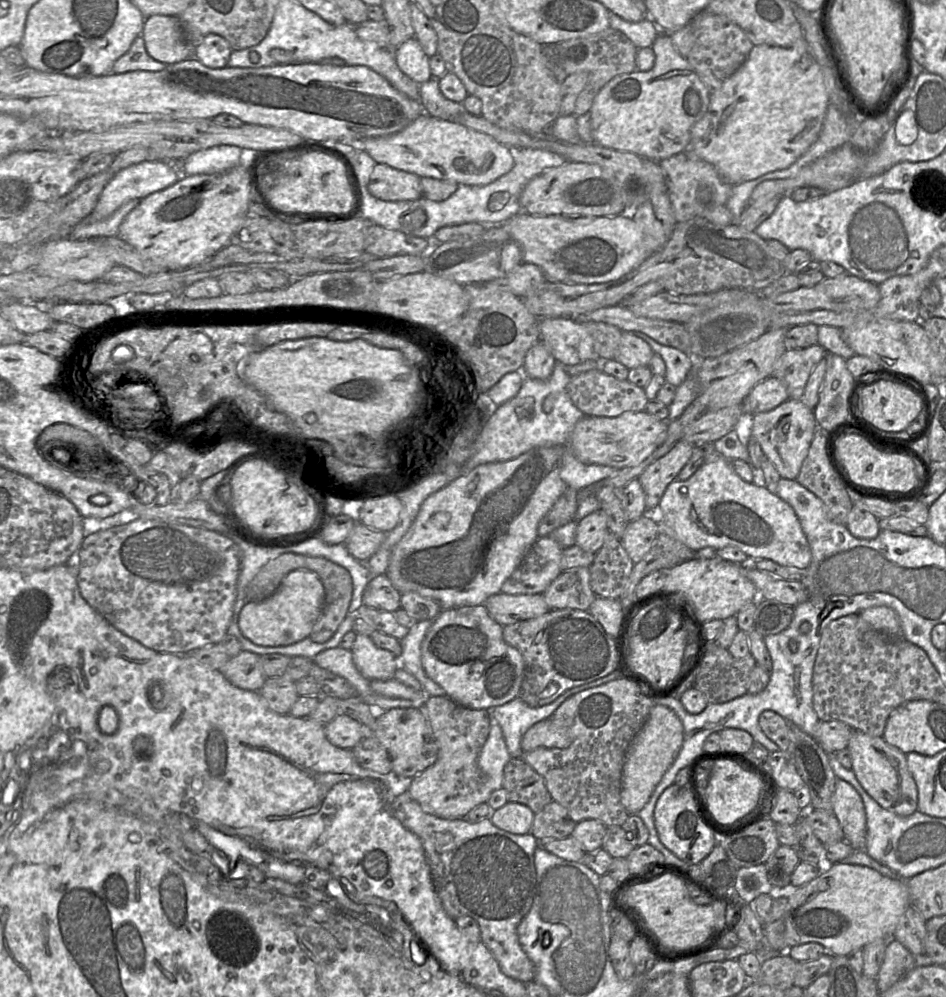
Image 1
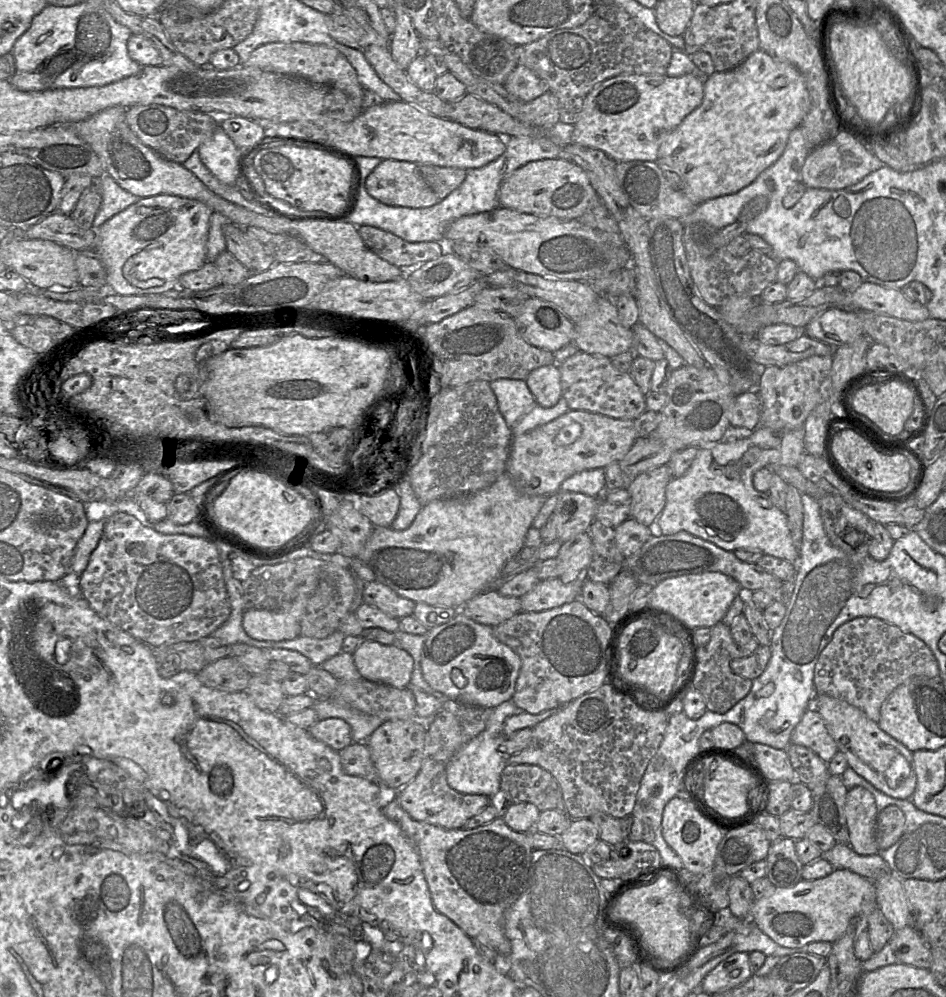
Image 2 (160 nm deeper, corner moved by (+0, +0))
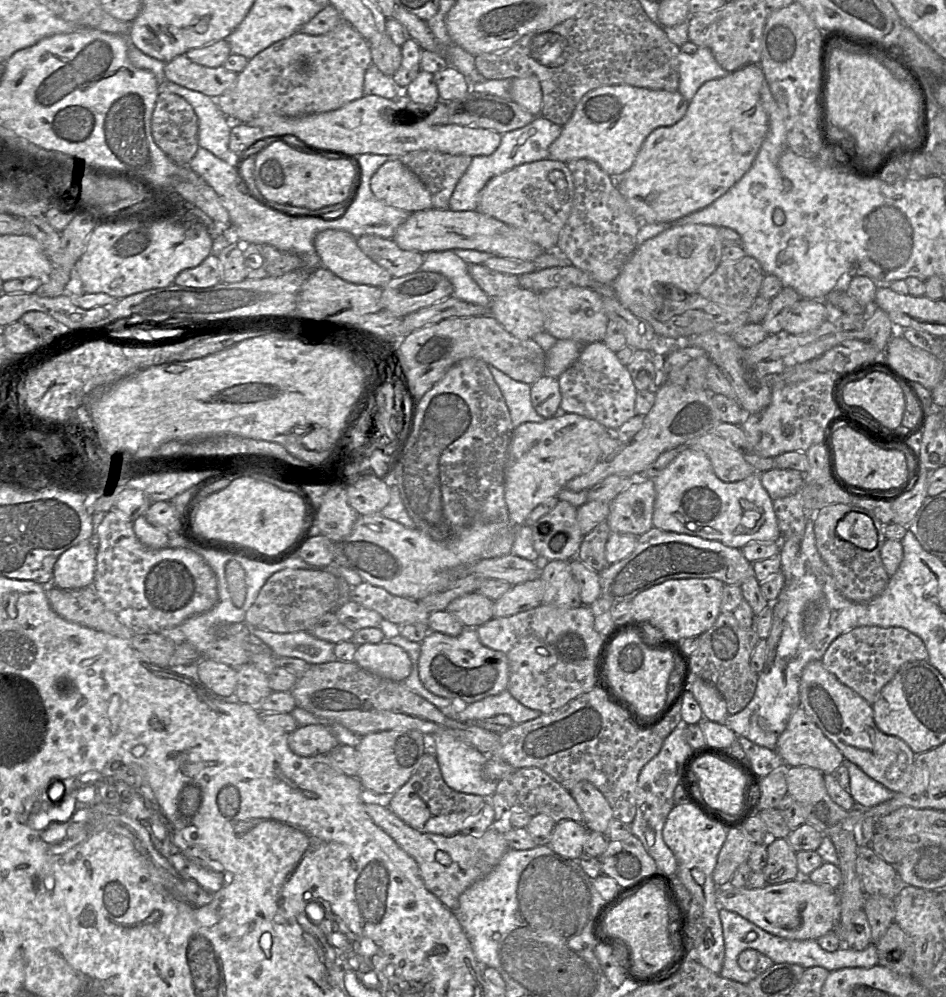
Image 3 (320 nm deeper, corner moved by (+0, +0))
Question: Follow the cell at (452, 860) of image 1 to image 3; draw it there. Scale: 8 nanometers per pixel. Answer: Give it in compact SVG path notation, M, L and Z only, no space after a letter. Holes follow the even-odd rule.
M365 803L365 810L373 822L415 860L427 890L452 912L457 910L461 894L471 885L486 877L509 849L504 837L504 828L497 825L485 831L481 836L461 833L444 836L412 828L396 816L389 807Z

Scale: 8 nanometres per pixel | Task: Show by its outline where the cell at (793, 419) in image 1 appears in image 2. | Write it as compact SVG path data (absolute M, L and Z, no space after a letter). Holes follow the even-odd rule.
M758 426L754 429L751 434L743 439L736 440L734 442L717 442L715 445L705 445L705 447L699 447L698 453L693 460L689 469L685 472L684 475L678 478L672 478L670 482L666 486L665 491L665 506L657 517L657 523L660 527L660 531L662 535L671 535L676 534L680 531L686 531L693 536L699 537L706 541L712 542L718 547L726 550L726 551L735 551L737 549L759 549L764 555L771 555L777 558L781 558L787 560L791 563L797 563L797 572L798 572L798 558L799 558L799 550L795 547L786 514L781 511L771 500L768 493L757 491L753 486L753 475L754 473L765 467L770 467L774 465L787 465L797 467L800 462L802 456L806 453L804 446L804 436L805 431L804 427L799 429L790 429L790 430L774 430L766 427Z

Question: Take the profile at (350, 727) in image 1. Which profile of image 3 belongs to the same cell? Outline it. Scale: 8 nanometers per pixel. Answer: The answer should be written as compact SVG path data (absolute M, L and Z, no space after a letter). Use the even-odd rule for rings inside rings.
M322 724L299 726L288 736L289 748L302 757L314 757L330 753L339 746L330 728Z

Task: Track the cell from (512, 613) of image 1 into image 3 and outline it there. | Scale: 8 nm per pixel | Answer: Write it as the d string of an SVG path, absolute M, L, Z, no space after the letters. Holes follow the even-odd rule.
M473 592L454 599L446 611L457 618L465 628L475 628L491 620L495 601Z

